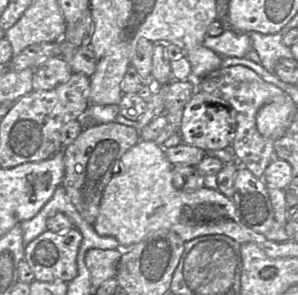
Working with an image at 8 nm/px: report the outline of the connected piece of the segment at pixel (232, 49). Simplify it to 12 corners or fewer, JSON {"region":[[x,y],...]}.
{"region":[[225,28],[206,35],[203,45],[223,58],[243,58],[249,34]]}

